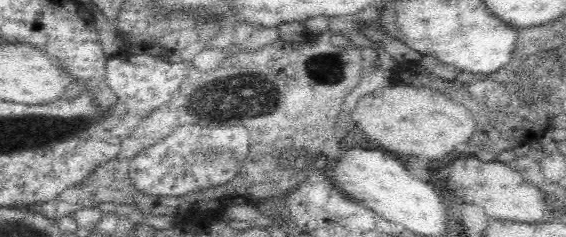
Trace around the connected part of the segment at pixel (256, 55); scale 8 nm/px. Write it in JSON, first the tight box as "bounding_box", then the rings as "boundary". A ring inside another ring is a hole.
{"bounding_box":[27,30,363,220],"boundary":[[[330,30],[322,34],[308,36],[298,42],[286,42],[278,38],[273,44],[260,46],[258,50],[251,50],[246,46],[246,50],[236,50],[220,63],[220,66],[209,73],[192,69],[179,86],[174,98],[159,108],[149,112],[146,118],[130,132],[121,142],[120,152],[112,161],[101,164],[88,178],[79,185],[71,186],[63,190],[53,201],[30,205],[27,210],[41,212],[52,220],[59,220],[62,216],[75,213],[81,208],[92,208],[100,202],[114,202],[114,204],[134,205],[142,212],[149,214],[166,214],[166,216],[186,216],[188,212],[202,212],[205,207],[211,209],[228,207],[233,204],[254,205],[262,199],[283,199],[295,188],[308,180],[308,172],[316,169],[316,160],[322,156],[324,143],[330,139],[335,132],[335,122],[338,114],[342,111],[342,106],[346,96],[350,91],[358,86],[362,78],[363,59],[358,46],[334,45],[331,42]],[[185,124],[195,124],[216,128],[217,125],[242,124],[250,132],[250,152],[240,169],[240,172],[231,178],[227,183],[220,186],[208,186],[192,192],[186,192],[182,196],[152,196],[144,194],[134,188],[130,175],[129,164],[141,150],[150,145],[164,140],[177,126]],[[292,150],[304,151],[308,155],[310,164],[306,168],[294,168],[285,162],[287,154]]]}

